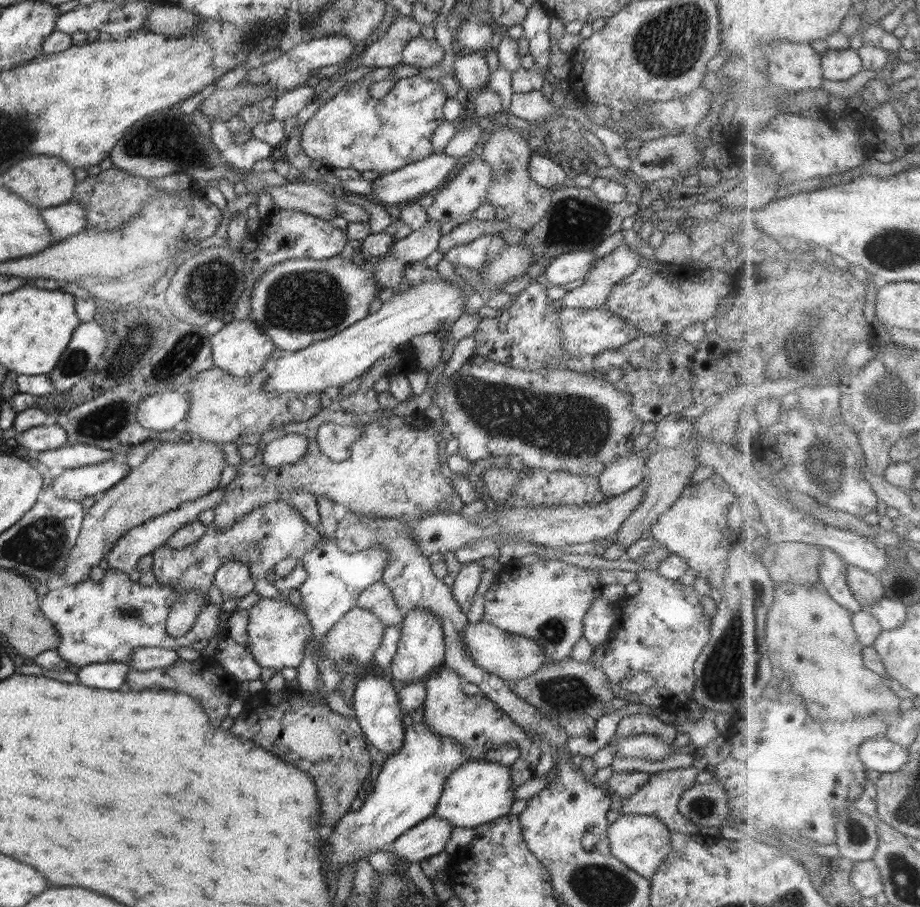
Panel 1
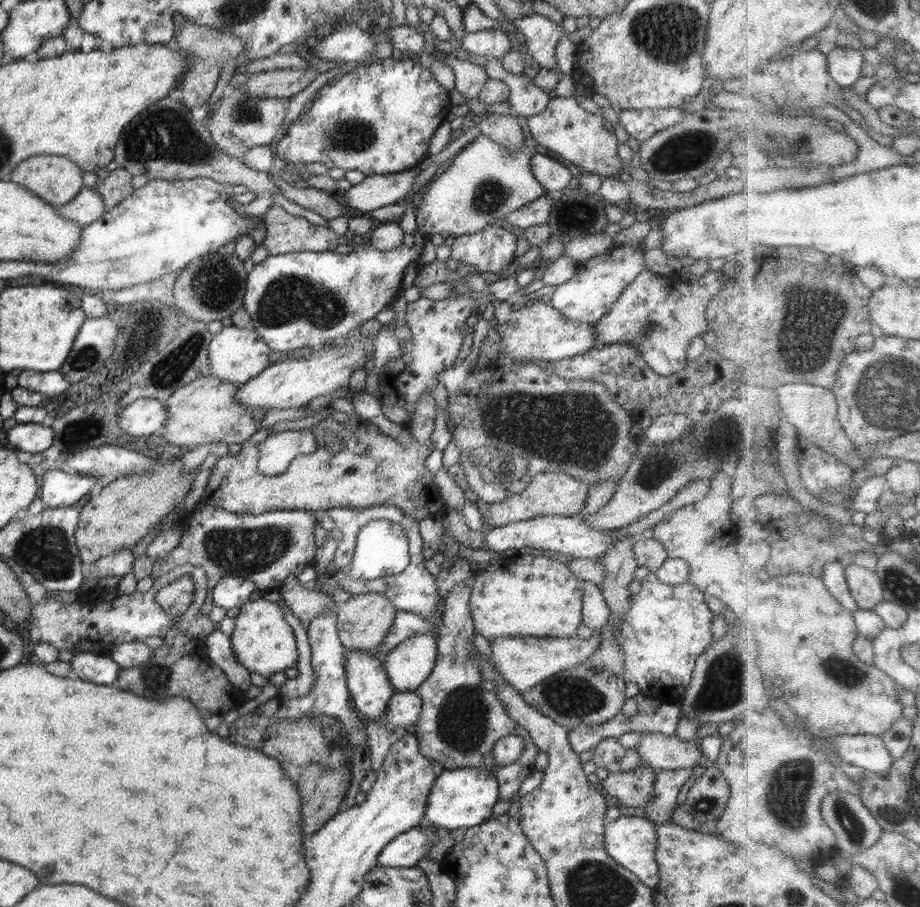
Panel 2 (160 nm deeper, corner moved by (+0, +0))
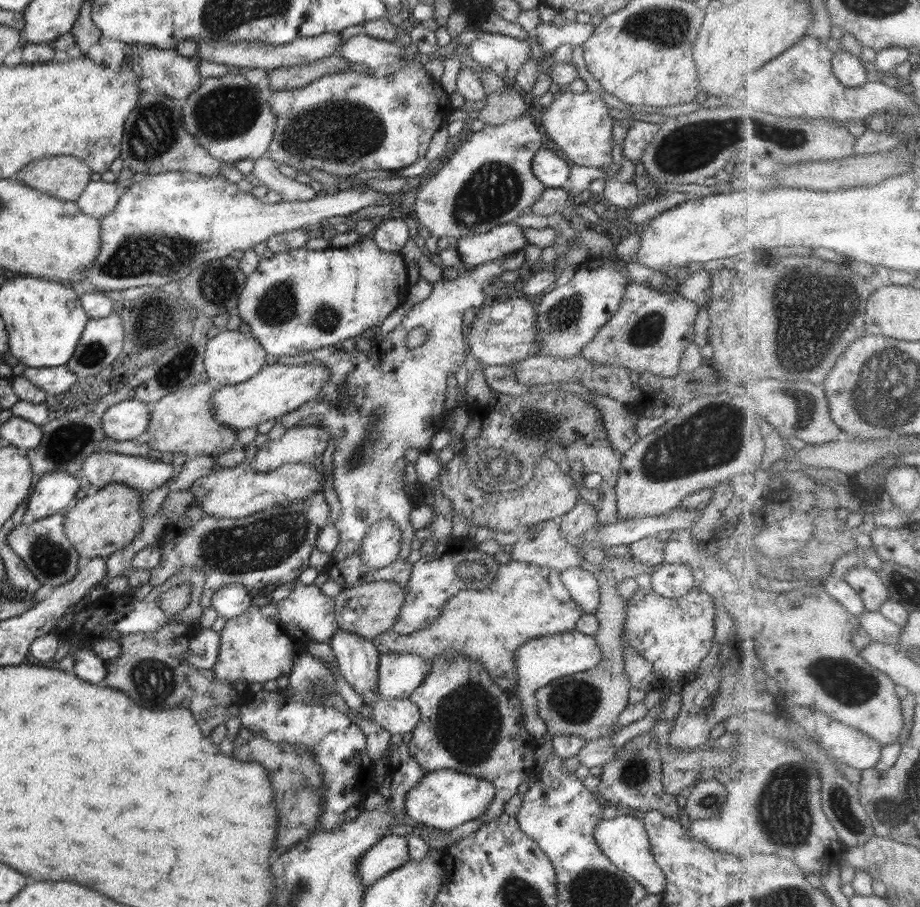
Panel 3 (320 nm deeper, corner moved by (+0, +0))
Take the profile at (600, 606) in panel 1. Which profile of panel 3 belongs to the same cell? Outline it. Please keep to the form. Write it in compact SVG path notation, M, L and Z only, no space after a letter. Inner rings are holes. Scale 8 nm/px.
M572 567L561 572L561 581L583 611L594 614L599 606L599 582L596 575L582 567Z

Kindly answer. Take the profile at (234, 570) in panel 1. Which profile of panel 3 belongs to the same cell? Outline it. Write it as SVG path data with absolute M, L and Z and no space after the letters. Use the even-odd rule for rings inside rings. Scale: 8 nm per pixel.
M241 584L220 587L211 598L211 605L222 618L236 618L244 614L253 604L253 596Z

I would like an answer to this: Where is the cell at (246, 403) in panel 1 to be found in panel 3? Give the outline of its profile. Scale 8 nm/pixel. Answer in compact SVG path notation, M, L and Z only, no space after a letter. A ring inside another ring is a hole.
M210 380L180 388L160 398L160 401L150 409L150 423L144 432L144 442L162 454L184 453L193 456L202 454L216 458L229 450L240 448L238 430L218 423L212 415L212 394L216 392L217 387Z

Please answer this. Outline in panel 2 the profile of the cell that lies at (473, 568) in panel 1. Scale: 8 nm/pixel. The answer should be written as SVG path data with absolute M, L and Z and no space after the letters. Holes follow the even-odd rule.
M474 577L459 582L445 598L443 625L436 629L435 666L428 678L415 690L422 699L422 708L413 735L419 742L420 754L441 764L444 769L491 770L499 784L499 801L510 800L535 768L535 758L540 750L532 742L530 733L509 715L499 696L485 694L481 670L470 658L473 656L472 636L475 632L469 607L473 580ZM510 735L523 738L523 753L514 762L497 765L493 748L498 740Z

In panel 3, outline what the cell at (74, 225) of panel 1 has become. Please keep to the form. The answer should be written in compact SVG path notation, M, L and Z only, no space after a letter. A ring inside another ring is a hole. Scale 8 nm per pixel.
M91 181L76 202L84 214L100 219L114 210L122 193L114 183Z

